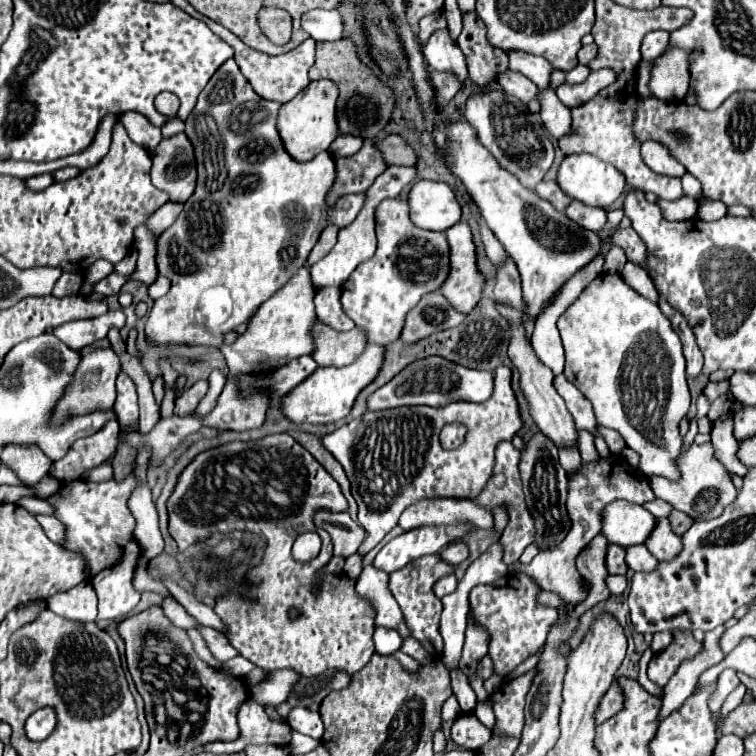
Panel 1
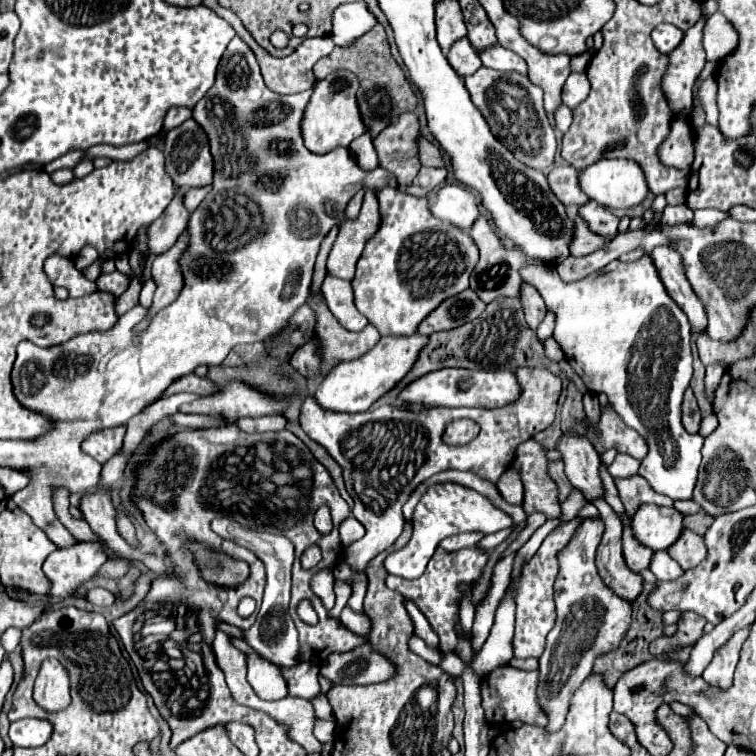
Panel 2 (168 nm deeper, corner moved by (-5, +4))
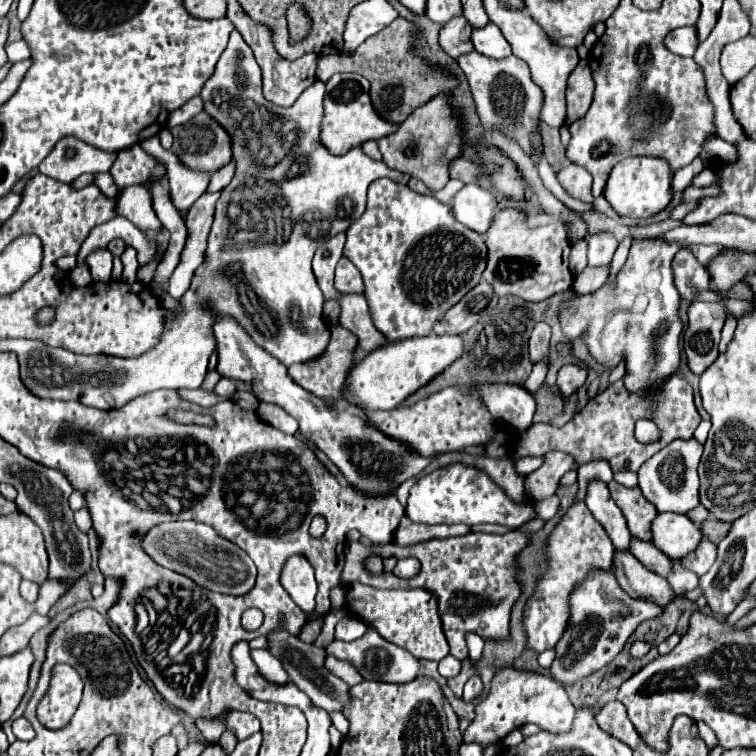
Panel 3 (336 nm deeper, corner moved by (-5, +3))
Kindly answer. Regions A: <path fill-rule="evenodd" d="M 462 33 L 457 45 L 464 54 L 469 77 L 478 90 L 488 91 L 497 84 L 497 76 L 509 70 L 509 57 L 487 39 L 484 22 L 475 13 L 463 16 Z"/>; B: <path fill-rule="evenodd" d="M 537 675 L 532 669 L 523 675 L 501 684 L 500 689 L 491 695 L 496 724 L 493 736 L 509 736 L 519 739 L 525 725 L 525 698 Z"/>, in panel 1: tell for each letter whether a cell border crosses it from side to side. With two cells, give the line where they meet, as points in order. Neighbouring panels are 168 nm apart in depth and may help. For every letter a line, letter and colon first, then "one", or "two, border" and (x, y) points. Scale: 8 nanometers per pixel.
A: one
B: one

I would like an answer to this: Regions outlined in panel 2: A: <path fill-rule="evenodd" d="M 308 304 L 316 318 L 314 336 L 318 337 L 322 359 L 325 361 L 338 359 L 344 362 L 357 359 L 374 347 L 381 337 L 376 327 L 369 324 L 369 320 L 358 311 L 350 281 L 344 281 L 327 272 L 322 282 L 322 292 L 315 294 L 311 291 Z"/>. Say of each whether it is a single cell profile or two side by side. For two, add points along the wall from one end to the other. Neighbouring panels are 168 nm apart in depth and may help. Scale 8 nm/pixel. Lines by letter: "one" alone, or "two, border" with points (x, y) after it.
A: two, border (321, 293), (326, 307), (343, 327), (348, 330), (358, 331), (368, 324)

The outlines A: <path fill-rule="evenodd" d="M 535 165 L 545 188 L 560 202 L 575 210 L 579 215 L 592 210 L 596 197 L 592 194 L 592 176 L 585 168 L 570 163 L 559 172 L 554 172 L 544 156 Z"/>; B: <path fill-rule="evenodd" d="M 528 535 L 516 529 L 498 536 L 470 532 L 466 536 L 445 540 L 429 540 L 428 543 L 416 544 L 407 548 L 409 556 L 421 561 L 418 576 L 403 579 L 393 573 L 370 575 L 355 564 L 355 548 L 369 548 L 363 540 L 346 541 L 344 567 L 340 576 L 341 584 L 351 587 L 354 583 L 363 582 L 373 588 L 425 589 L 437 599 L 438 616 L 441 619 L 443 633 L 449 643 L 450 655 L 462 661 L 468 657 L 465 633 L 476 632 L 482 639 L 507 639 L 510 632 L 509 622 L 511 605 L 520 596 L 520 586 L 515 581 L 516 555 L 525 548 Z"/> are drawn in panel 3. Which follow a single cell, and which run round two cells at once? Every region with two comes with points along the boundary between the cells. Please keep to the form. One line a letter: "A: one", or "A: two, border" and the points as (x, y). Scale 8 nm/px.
A: two, border (556, 172), (556, 180), (566, 193), (578, 201), (591, 205)
B: one

